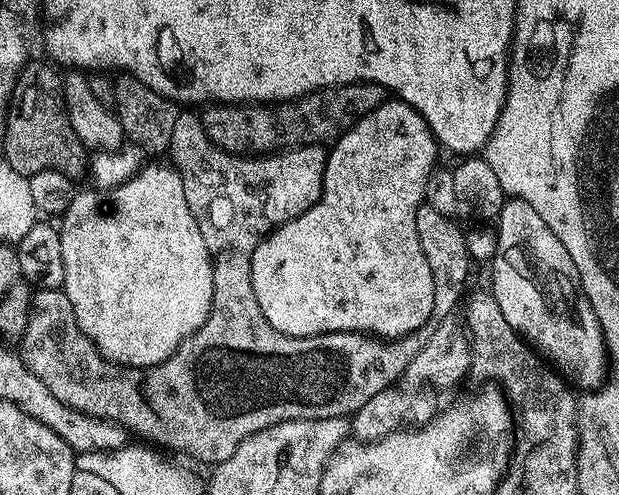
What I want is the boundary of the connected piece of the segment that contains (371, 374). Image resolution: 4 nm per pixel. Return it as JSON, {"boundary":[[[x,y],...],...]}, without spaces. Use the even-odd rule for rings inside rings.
{"boundary":[[[178,111],[175,118],[175,127],[171,133],[171,142],[167,149],[167,156],[183,178],[183,194],[187,194],[187,206],[191,206],[191,214],[195,214],[195,222],[203,234],[203,242],[207,246],[207,250],[213,261],[213,305],[209,311],[209,317],[203,322],[203,326],[199,326],[199,330],[192,332],[175,349],[171,358],[167,358],[161,364],[156,364],[150,368],[128,368],[126,364],[111,362],[94,346],[91,338],[77,325],[75,310],[71,306],[67,294],[61,288],[37,288],[32,293],[29,301],[27,326],[19,337],[19,343],[21,343],[19,355],[21,361],[27,366],[27,370],[31,370],[31,374],[35,374],[35,378],[39,378],[39,382],[43,382],[43,386],[47,386],[47,390],[51,390],[51,394],[55,394],[55,398],[59,398],[59,402],[63,402],[68,408],[75,408],[80,412],[87,413],[88,416],[98,416],[101,420],[117,423],[131,432],[133,430],[145,434],[149,439],[166,444],[167,447],[174,448],[177,452],[186,452],[187,455],[194,456],[195,459],[209,464],[208,466],[219,465],[227,458],[231,458],[231,454],[235,454],[237,447],[247,437],[267,427],[265,408],[267,411],[273,412],[272,419],[274,421],[295,420],[298,418],[331,418],[332,416],[349,418],[358,412],[367,402],[371,402],[371,398],[375,398],[375,394],[379,394],[387,388],[394,387],[404,377],[407,366],[411,366],[411,358],[415,358],[415,354],[419,354],[419,350],[423,350],[423,346],[427,346],[431,334],[435,334],[435,330],[439,330],[439,326],[443,321],[450,319],[456,313],[453,311],[456,310],[457,303],[460,300],[462,303],[463,297],[466,295],[467,287],[465,288],[465,283],[469,280],[469,266],[471,266],[466,233],[456,224],[458,221],[454,217],[439,214],[439,210],[435,210],[427,202],[422,204],[420,210],[417,211],[419,246],[423,246],[423,254],[431,266],[431,274],[435,282],[435,306],[431,310],[431,318],[427,318],[427,322],[423,326],[419,326],[419,330],[415,330],[411,334],[400,338],[390,339],[388,342],[364,332],[324,332],[318,336],[288,336],[279,330],[275,330],[275,326],[271,326],[271,322],[263,316],[263,310],[259,310],[259,302],[255,298],[255,290],[251,286],[251,258],[253,257],[253,251],[257,249],[259,241],[268,236],[274,228],[279,227],[280,224],[286,224],[289,220],[293,220],[307,210],[311,210],[311,206],[315,206],[319,202],[319,198],[323,194],[326,155],[326,149],[320,144],[307,144],[296,148],[286,148],[272,154],[238,154],[236,152],[228,152],[219,146],[215,146],[215,142],[211,142],[211,138],[207,138],[207,134],[203,130],[201,117],[196,111]]]}

